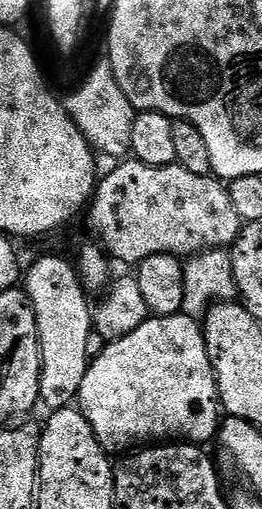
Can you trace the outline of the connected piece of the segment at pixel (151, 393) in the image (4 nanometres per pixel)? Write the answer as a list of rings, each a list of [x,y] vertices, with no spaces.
[[[153,316],[145,320],[139,330],[122,340],[106,343],[103,354],[95,358],[83,378],[79,411],[91,422],[93,433],[102,448],[110,453],[124,453],[150,442],[192,442],[208,445],[208,440],[219,432],[219,397],[217,375],[205,345],[202,325],[194,317]]]

